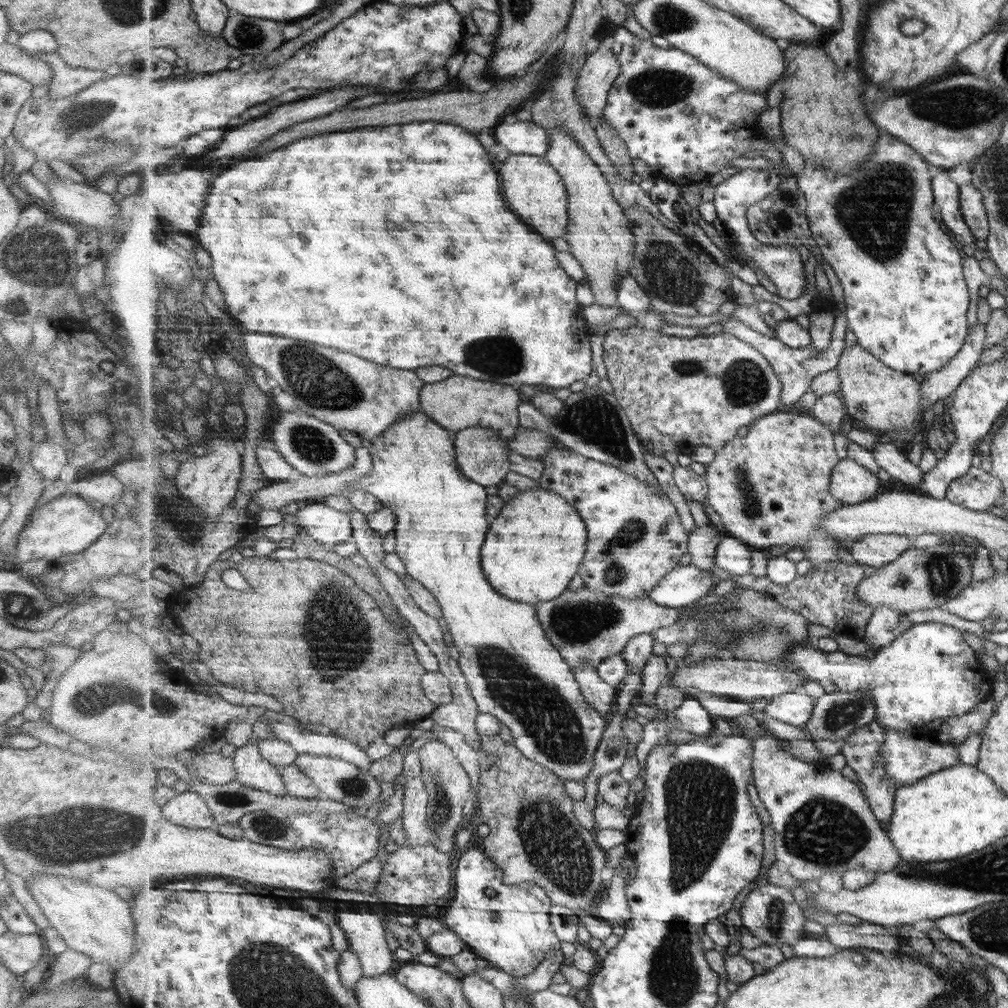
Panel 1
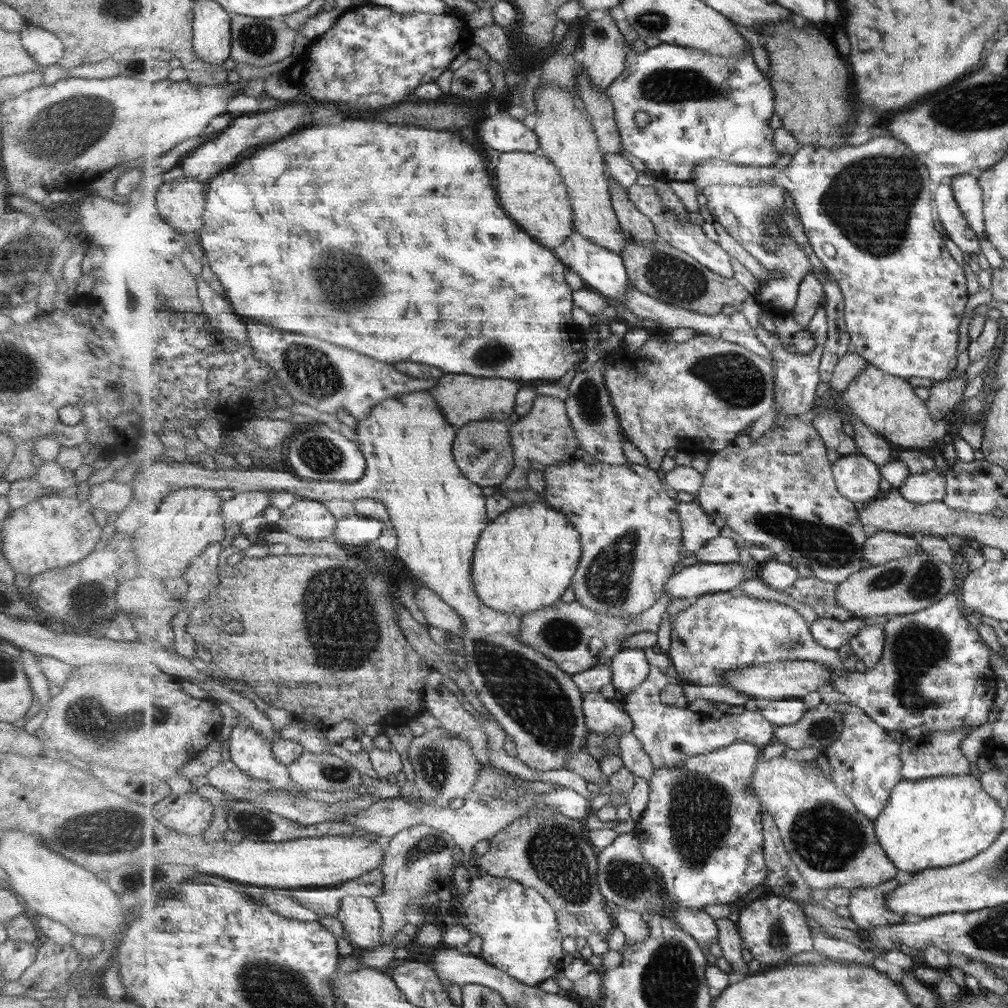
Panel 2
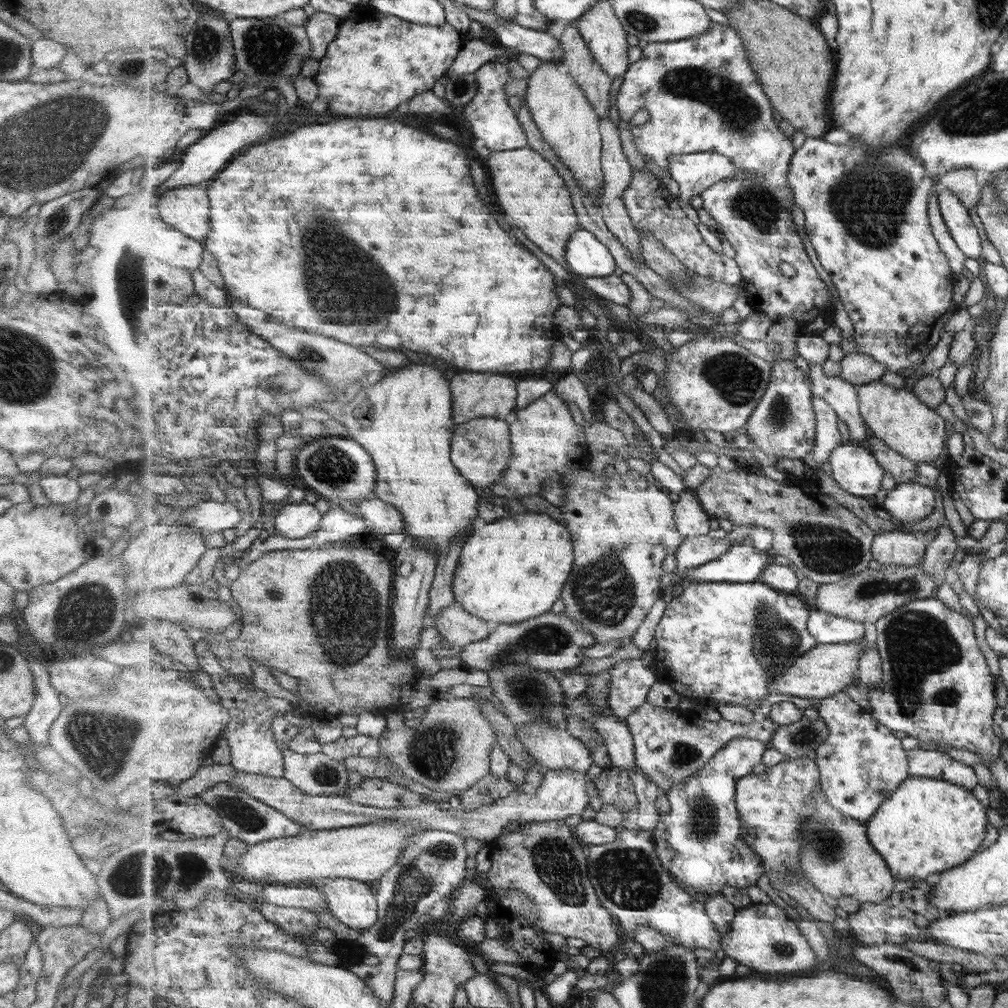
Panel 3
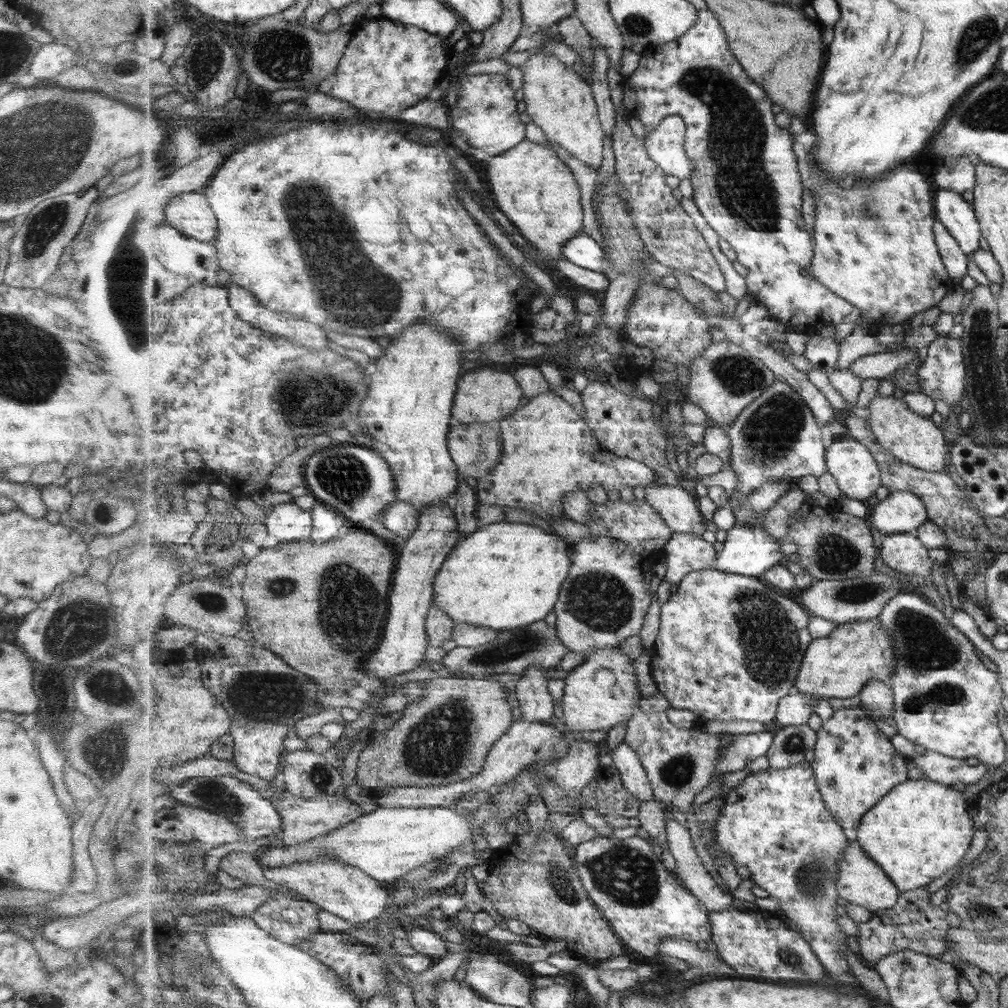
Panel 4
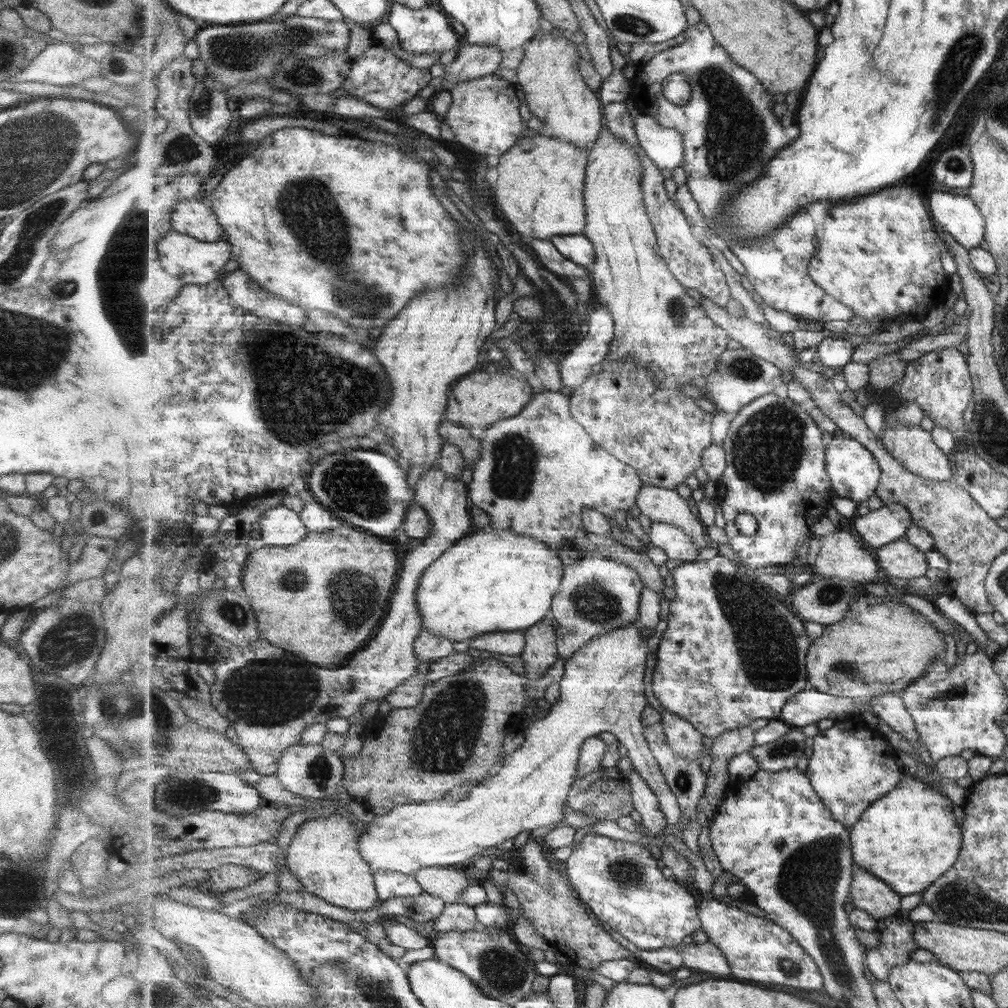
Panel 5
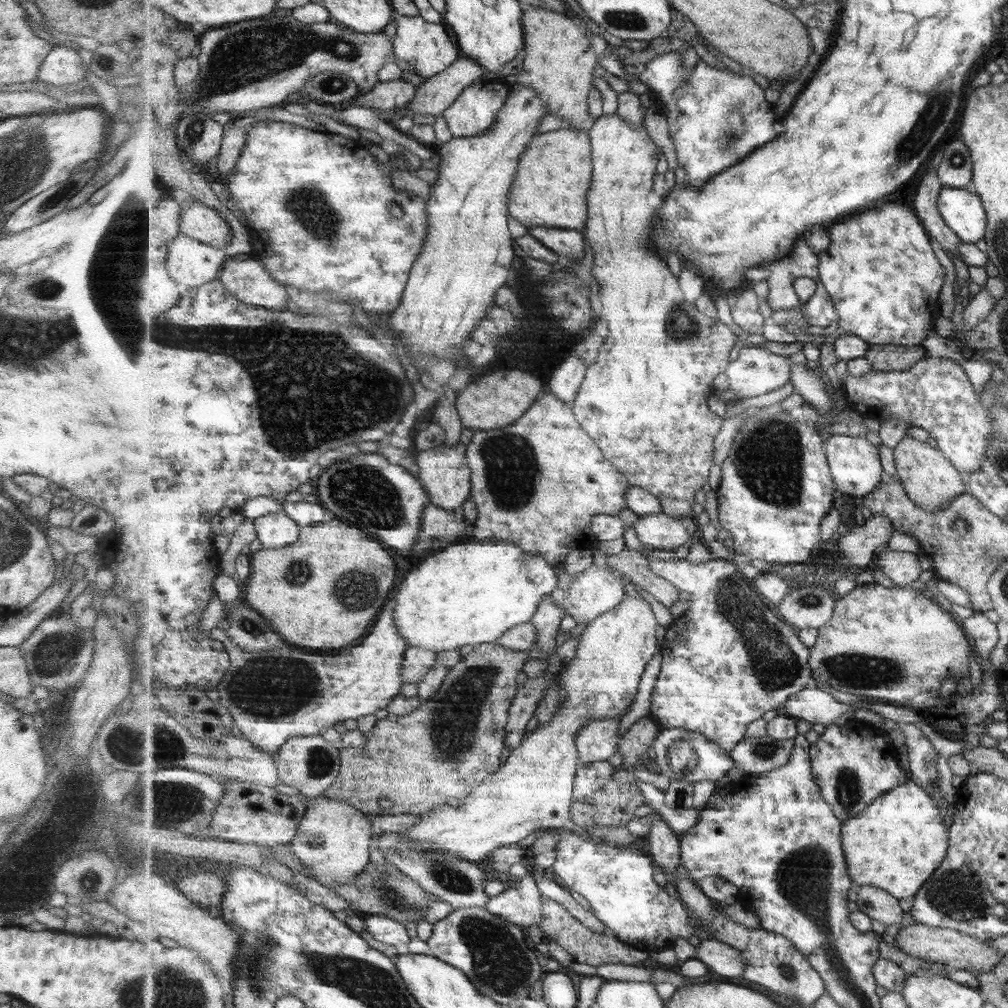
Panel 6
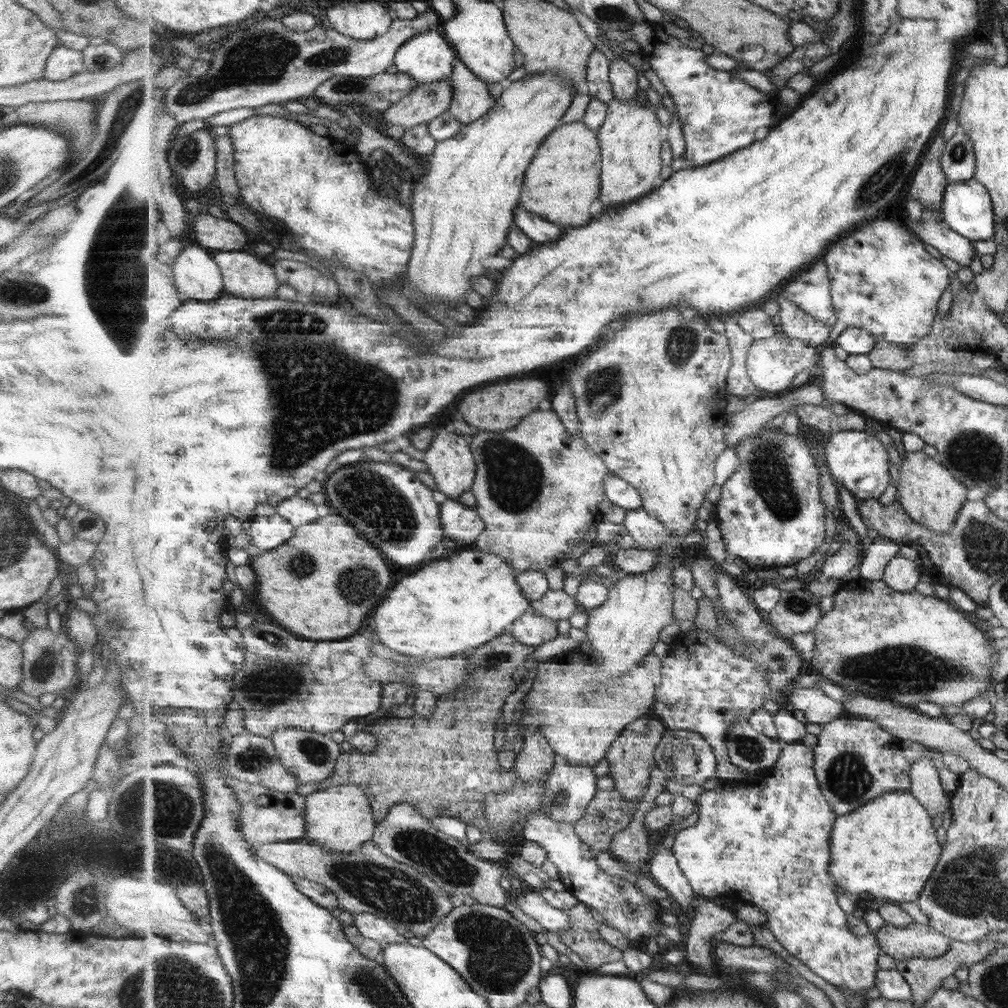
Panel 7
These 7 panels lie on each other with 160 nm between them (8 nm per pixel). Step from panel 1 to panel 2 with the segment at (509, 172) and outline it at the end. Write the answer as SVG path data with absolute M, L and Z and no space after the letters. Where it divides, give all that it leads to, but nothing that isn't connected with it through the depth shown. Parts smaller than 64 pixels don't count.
M530 152L500 153L499 164L495 166L497 192L501 206L541 244L547 248L561 246L575 231L574 211L570 192L560 168L547 156Z

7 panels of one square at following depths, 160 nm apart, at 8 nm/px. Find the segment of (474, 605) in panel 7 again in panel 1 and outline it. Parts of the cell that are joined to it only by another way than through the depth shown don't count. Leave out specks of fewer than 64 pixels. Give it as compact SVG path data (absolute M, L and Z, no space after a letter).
M542 487L525 490L507 502L499 516L490 519L481 552L482 567L493 588L505 598L533 605L549 602L563 595L571 580L577 576L587 556L588 538L583 517L560 494Z

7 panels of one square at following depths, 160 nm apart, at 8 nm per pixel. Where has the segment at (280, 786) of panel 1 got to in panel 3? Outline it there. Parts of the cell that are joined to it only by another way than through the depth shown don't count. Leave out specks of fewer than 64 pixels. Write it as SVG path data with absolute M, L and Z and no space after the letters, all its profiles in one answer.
M199 639L196 643L196 653L199 657L200 667L210 675L213 681L213 689L220 698L220 703L225 705L232 714L232 722L223 732L223 737L229 741L232 752L232 765L239 771L253 775L263 775L271 778L283 778L286 768L284 763L284 751L279 748L271 726L273 718L287 712L294 712L294 705L289 700L267 695L263 690L255 688L251 678L230 673L221 659L210 647L209 639Z

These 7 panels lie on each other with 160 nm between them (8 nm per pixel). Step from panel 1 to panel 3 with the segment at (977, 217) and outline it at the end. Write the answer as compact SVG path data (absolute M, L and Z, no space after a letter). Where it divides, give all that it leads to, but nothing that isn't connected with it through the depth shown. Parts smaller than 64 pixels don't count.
M972 168L950 170L940 176L940 187L954 192L969 209L979 204L982 197L984 176Z

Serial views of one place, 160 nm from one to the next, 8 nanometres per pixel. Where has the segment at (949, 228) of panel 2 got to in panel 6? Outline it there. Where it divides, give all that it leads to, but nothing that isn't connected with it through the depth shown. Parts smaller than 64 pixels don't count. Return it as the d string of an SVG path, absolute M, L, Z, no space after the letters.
M944 187L938 198L939 212L945 222L968 243L984 240L988 212L984 200L972 188Z

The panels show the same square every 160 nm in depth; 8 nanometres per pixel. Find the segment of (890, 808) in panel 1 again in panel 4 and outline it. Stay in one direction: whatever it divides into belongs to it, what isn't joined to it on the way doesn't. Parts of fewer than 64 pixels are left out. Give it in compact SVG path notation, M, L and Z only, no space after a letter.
M861 705L834 710L832 717L824 722L821 730L818 730L818 739L814 748L815 758L812 767L816 773L817 784L828 809L846 830L859 828L866 812L875 807L898 784L909 780L909 774L907 774L910 770L909 759L897 753L887 734L881 734L875 728L877 723L868 713Z

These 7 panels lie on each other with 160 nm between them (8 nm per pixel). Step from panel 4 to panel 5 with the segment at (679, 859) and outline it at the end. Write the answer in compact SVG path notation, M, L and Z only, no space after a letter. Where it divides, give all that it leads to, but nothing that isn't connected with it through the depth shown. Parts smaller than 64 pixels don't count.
M637 619L634 623L630 625L616 628L608 633L603 633L601 636L590 640L584 647L581 647L570 659L566 659L565 672L563 678L561 679L561 689L562 694L559 697L559 700L550 707L548 713L542 718L536 718L531 716L531 723L528 728L525 730L526 739L525 742L511 754L508 754L504 761L502 762L501 769L498 769L496 773L493 773L487 779L484 779L480 785L472 788L472 791L467 794L465 798L456 798L453 802L449 802L445 799L433 800L423 804L404 804L403 806L396 806L391 812L387 814L379 814L371 822L365 822L366 830L363 833L360 833L360 851L365 857L365 860L368 860L368 863L372 866L372 870L388 870L388 871L397 871L402 872L408 875L415 876L415 873L418 870L436 867L439 866L458 866L460 867L463 862L471 860L473 856L481 854L483 850L494 851L495 848L499 847L503 842L515 838L518 834L525 832L525 830L535 830L535 828L545 828L545 826L555 826L563 825L564 819L566 818L565 807L568 804L568 798L570 792L572 791L572 786L576 783L578 778L578 762L580 759L580 750L583 746L583 743L601 732L611 732L615 737L618 738L618 741L626 747L628 750L628 755L632 759L633 766L636 768L636 771L647 781L647 784L655 791L655 794L658 796L660 807L663 809L667 820L670 822L670 828L675 826L675 824L681 824L681 816L684 814L684 810L678 801L678 798L673 794L672 788L669 786L669 783L666 780L664 770L661 768L659 761L656 759L656 756L653 754L652 748L650 747L648 738L645 736L644 730L646 726L642 720L643 711L646 709L647 700L645 699L645 674L647 674L647 654L649 654L649 642L643 636L643 626L640 626L640 619Z

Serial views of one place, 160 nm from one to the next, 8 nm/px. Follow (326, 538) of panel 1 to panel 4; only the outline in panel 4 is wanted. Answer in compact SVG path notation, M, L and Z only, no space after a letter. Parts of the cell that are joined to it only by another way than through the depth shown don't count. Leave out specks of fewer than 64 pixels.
M295 503L278 504L266 516L268 534L280 543L309 541L313 532L313 515Z

